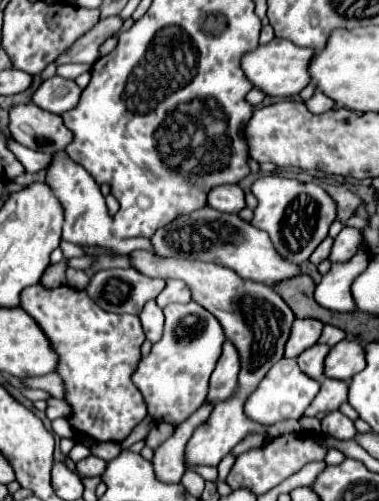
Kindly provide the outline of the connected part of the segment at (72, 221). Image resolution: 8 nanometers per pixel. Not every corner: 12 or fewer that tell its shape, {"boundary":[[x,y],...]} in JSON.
{"boundary":[[53,154],[45,182],[65,210],[63,240],[119,254],[155,252],[145,238],[119,240],[99,184]]}

